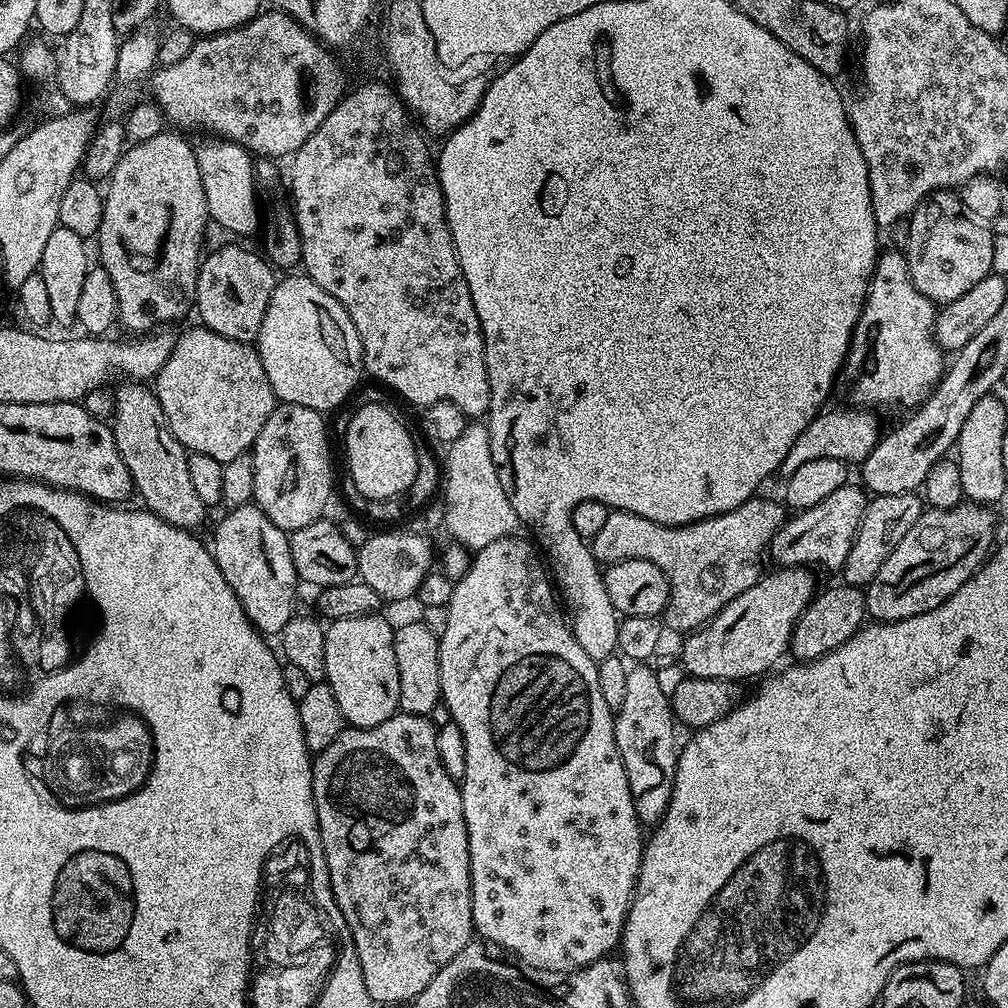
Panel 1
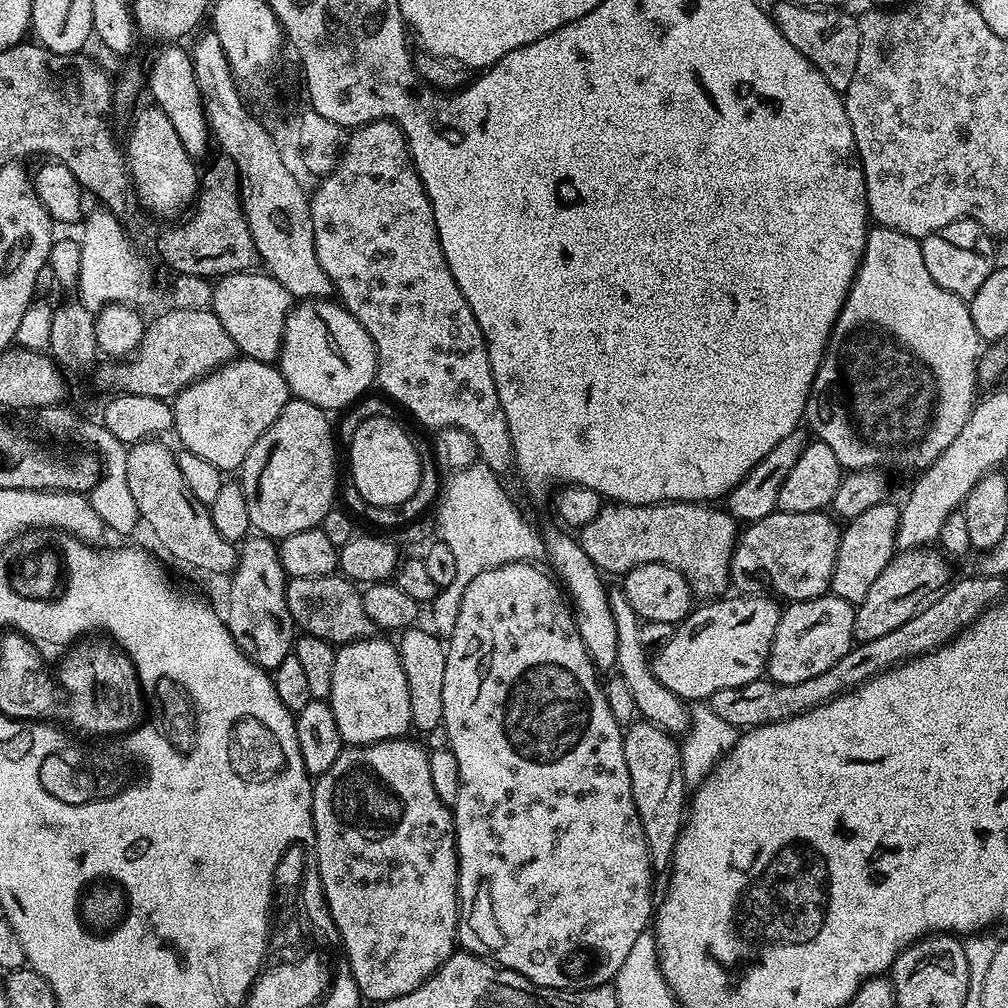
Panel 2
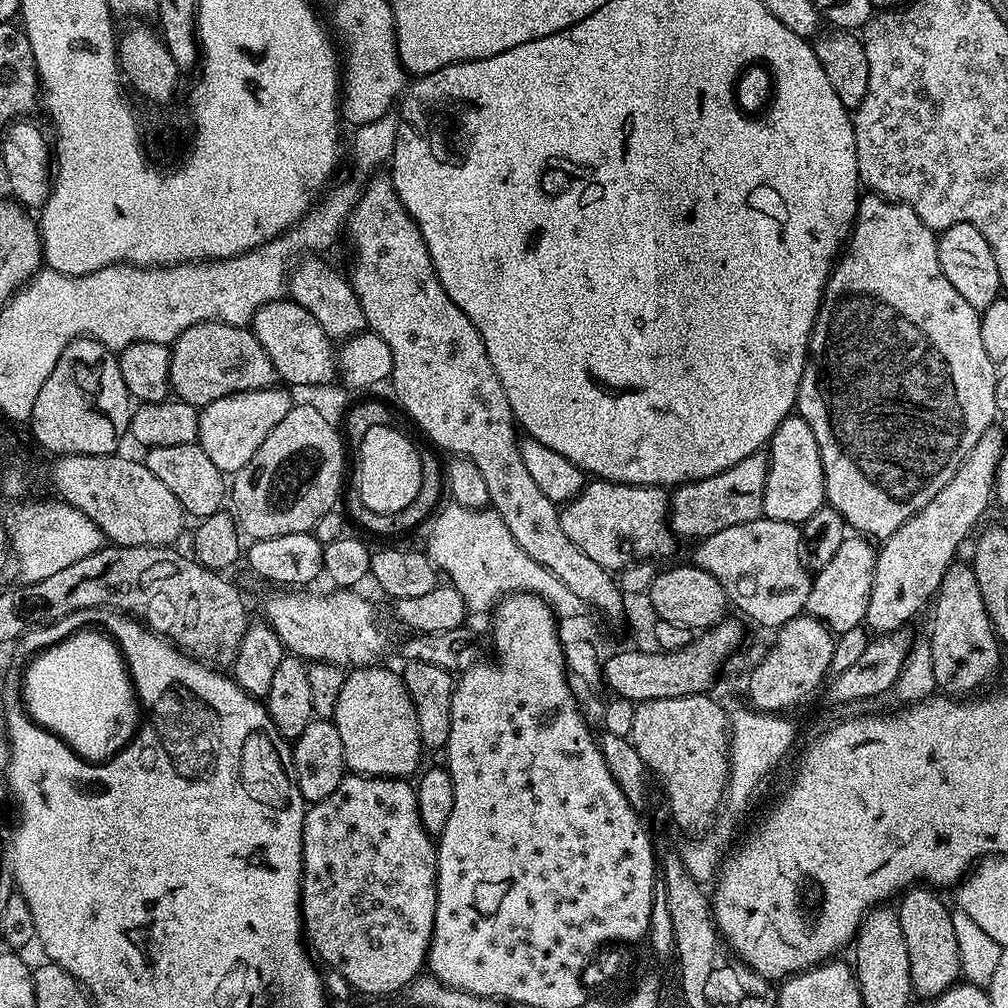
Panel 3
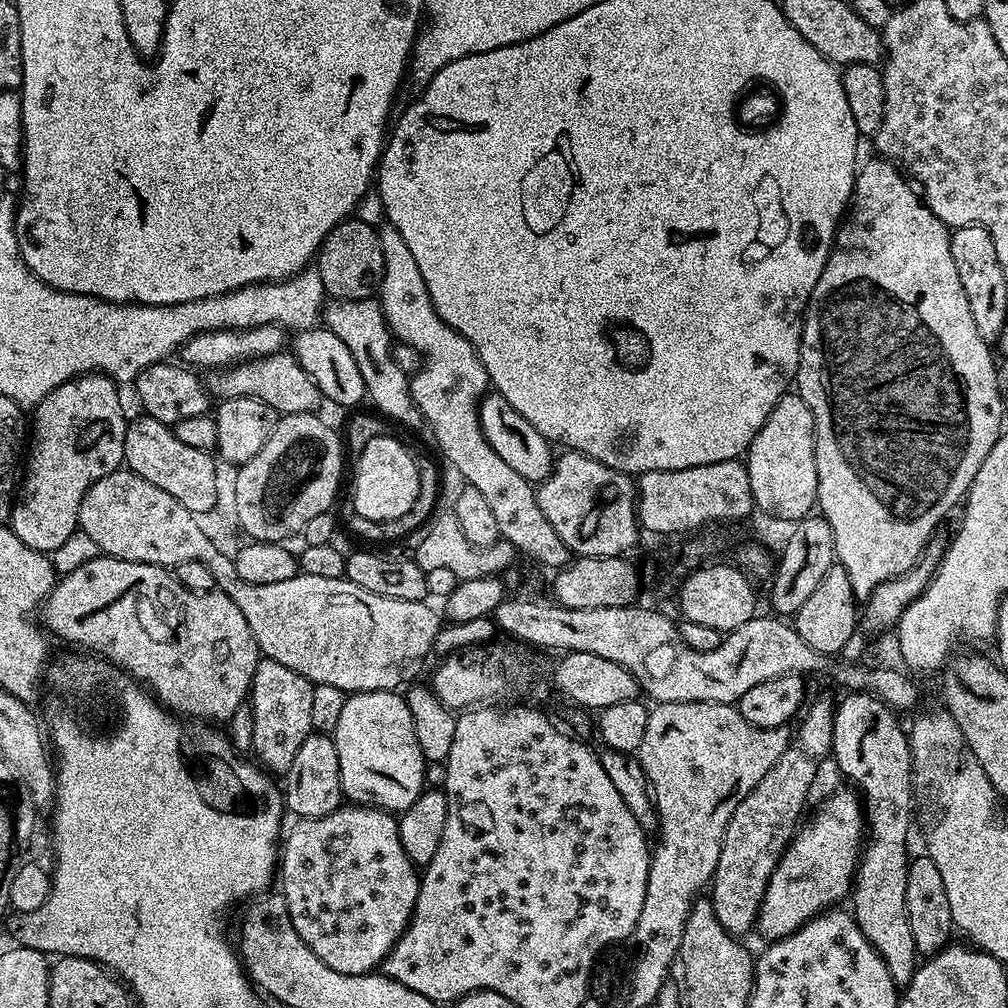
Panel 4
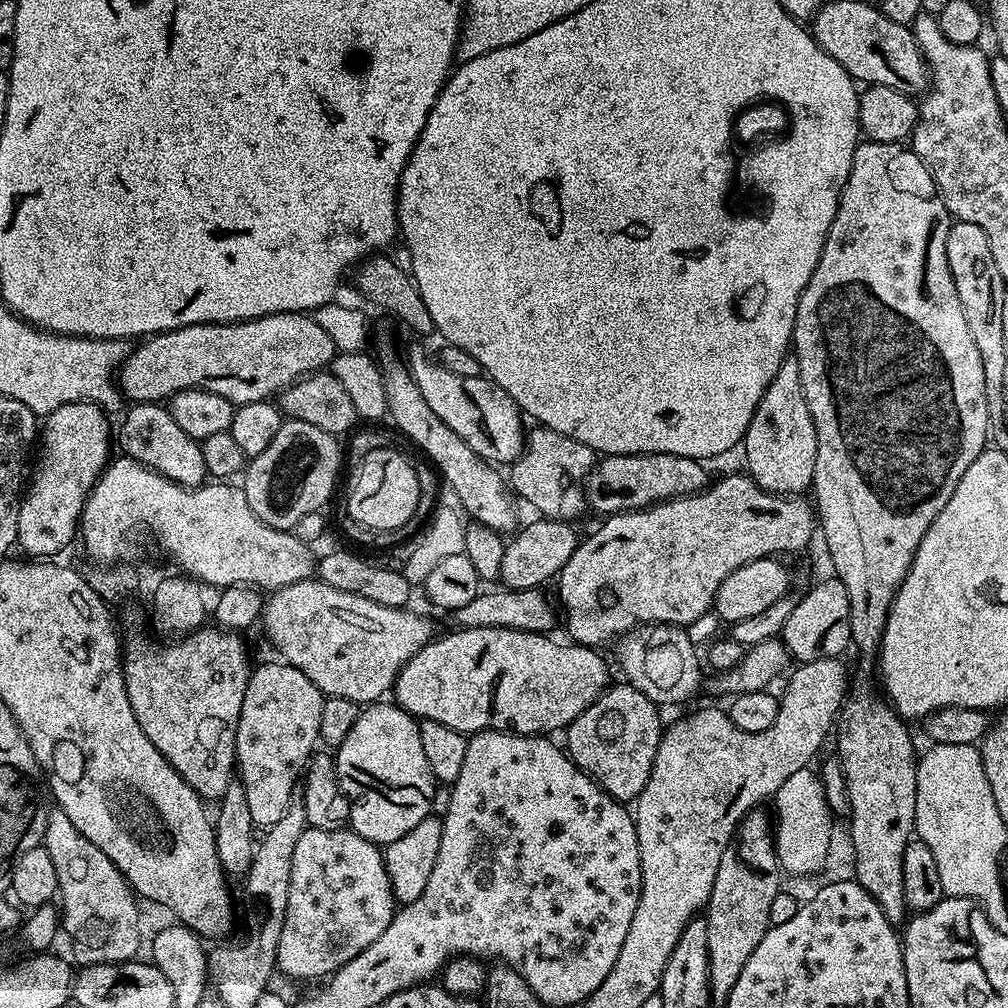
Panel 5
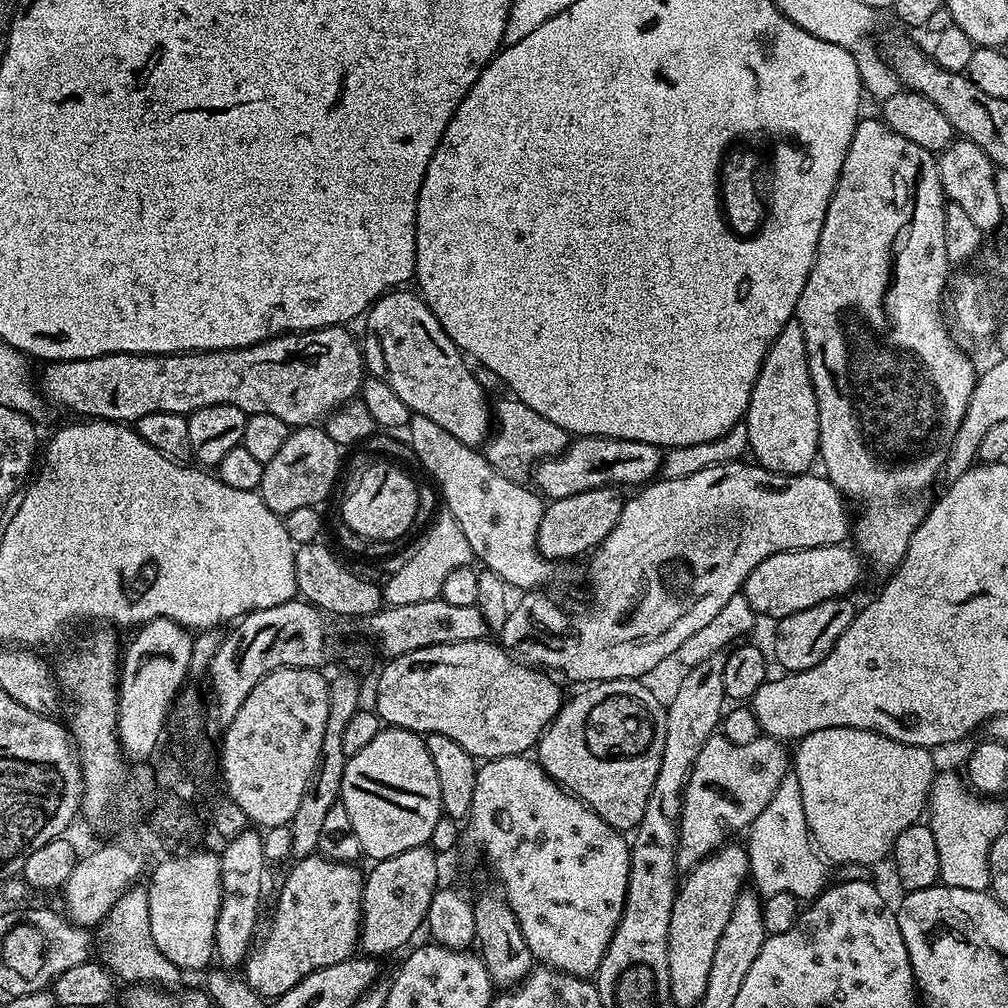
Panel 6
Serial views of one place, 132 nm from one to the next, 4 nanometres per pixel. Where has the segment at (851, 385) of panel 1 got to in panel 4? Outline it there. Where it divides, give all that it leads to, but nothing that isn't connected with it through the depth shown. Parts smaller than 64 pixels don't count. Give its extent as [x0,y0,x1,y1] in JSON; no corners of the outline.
[794,159,1006,602]

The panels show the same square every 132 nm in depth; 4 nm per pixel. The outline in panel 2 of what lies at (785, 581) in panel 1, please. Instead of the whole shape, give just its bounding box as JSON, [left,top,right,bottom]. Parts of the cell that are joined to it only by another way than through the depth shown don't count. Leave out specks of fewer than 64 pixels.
[650,594,782,702]

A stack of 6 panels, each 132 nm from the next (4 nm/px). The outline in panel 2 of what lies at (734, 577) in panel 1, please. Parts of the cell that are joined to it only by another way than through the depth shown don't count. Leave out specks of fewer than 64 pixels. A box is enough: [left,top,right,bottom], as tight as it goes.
[578,500,738,598]

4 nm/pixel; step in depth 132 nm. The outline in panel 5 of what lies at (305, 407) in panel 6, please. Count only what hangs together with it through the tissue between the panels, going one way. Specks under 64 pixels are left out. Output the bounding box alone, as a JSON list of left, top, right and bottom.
[118,312,338,406]

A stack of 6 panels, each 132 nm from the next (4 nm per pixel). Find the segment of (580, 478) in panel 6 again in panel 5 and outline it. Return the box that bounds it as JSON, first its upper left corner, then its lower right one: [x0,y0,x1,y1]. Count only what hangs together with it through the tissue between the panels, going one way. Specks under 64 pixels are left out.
[584,454,710,514]

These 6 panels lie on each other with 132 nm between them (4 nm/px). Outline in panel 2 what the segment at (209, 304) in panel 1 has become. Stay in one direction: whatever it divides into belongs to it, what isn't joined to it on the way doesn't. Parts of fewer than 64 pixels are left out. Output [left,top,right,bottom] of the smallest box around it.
[212,270,293,364]

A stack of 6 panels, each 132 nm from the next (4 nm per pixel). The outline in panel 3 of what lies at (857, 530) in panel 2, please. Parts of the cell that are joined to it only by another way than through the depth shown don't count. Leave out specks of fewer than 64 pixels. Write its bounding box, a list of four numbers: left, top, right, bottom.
[807,534,877,634]

